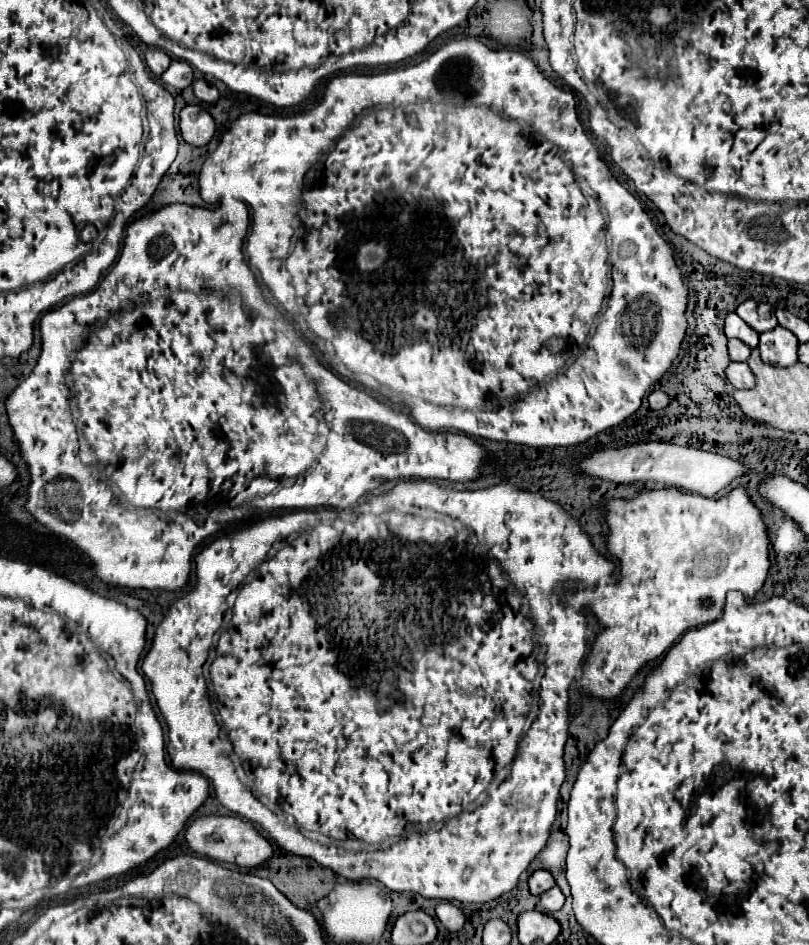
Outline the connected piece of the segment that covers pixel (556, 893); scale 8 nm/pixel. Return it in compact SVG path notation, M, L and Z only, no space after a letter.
M554 886L554 888L550 888L548 892L544 892L542 896L540 896L540 906L542 906L542 910L544 912L556 912L556 910L560 910L562 908L562 904L564 904L564 894L560 892L560 888L558 886Z

